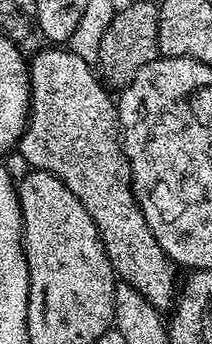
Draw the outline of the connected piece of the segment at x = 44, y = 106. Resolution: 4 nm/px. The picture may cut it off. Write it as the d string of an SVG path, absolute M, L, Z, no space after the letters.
M45 46L45 49L34 60L28 61L27 67L29 69L29 119L25 121L25 133L21 135L19 141L19 150L23 154L23 158L29 163L30 169L38 172L50 172L55 178L59 178L59 182L63 182L63 186L67 186L67 190L71 190L71 194L75 194L75 198L79 198L79 202L83 202L83 210L87 210L87 214L91 214L91 222L95 222L95 230L103 242L109 265L113 268L116 279L120 283L132 286L151 306L158 308L163 314L168 313L179 295L179 276L177 280L179 268L162 250L159 242L155 242L155 234L151 234L141 213L141 208L133 197L133 182L129 174L129 163L125 161L125 151L121 149L121 137L117 126L117 106L110 89L102 83L89 62L79 58L65 46Z

